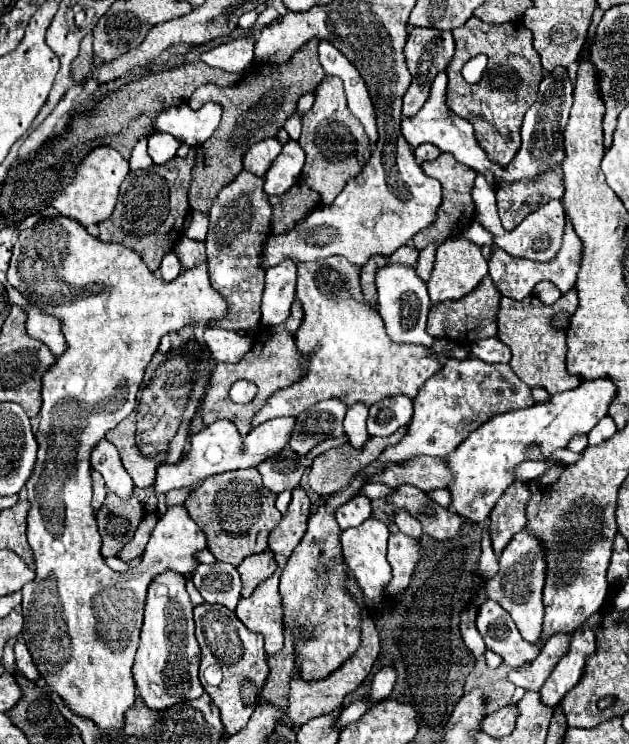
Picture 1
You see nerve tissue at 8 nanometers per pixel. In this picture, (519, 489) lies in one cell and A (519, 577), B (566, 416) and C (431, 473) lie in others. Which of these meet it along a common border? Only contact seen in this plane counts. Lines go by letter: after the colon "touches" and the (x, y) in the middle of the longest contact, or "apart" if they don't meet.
A: touches (510, 541)
B: touches (498, 499)
C: apart

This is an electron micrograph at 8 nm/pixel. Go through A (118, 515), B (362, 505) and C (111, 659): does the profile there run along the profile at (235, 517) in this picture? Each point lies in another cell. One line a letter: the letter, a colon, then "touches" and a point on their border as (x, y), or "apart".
A: apart
B: apart
C: touches (196, 524)

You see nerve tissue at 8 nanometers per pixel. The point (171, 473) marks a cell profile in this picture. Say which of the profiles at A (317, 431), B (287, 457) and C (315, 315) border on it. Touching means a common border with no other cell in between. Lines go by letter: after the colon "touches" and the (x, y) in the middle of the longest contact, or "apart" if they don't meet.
A: touches (292, 431)
B: touches (271, 456)
C: touches (274, 418)

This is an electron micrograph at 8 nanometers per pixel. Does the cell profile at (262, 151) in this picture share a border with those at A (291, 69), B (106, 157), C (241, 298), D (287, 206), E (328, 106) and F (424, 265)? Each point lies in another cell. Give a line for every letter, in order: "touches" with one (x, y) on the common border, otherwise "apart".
A: touches (250, 147)
B: apart
C: touches (253, 174)
D: apart
E: apart
F: apart

